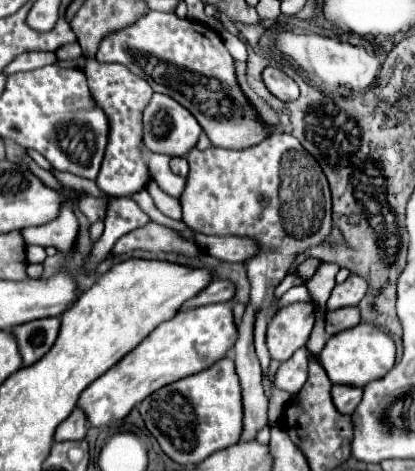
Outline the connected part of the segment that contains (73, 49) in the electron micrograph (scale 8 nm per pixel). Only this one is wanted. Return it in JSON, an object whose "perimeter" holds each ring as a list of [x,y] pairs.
{"perimeter":[[[75,41],[75,43],[63,45],[63,47],[59,47],[59,49],[55,51],[55,55],[57,55],[59,59],[77,59],[77,55],[79,55],[79,43]]]}

